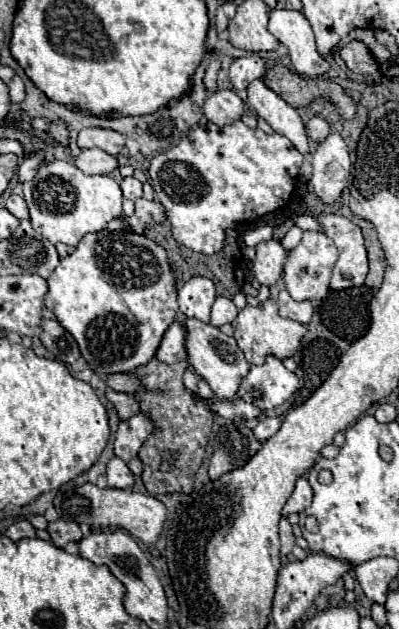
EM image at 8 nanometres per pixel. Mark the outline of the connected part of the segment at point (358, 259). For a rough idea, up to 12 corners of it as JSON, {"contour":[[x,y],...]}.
{"contour":[[318,215],[340,257],[330,289],[364,285],[368,259],[360,227],[342,215]]}

